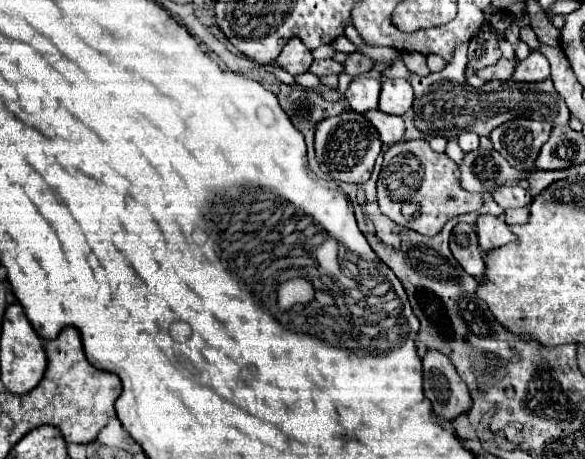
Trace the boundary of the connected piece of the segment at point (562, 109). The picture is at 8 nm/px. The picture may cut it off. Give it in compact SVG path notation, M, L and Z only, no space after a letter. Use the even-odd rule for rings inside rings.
M399 59L393 67L387 67L381 71L383 77L403 77L411 83L415 91L415 125L423 133L431 137L447 137L455 139L463 131L473 131L477 135L489 135L495 127L501 123L515 119L515 117L527 117L535 121L547 121L553 127L555 125L567 125L569 121L569 109L565 101L555 91L551 79L545 79L541 83L519 83L519 81L489 81L481 89L475 89L465 83L455 83L443 77L443 73L431 73L427 77L419 77L411 73L405 63Z

